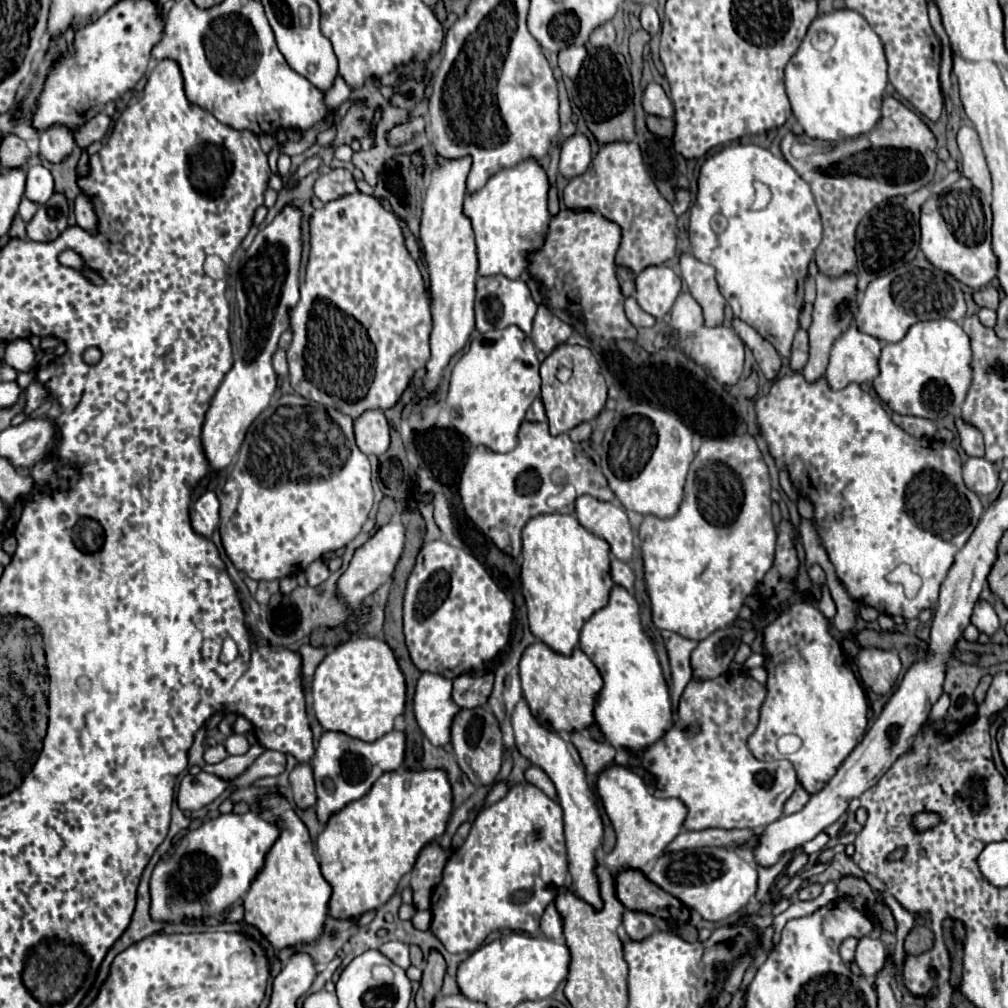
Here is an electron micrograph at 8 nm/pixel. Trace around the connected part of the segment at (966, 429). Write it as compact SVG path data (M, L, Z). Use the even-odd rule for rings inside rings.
M962 417L956 419L956 429L958 429L964 451L970 457L982 457L984 455L984 437L982 437L982 433L974 425L966 423Z

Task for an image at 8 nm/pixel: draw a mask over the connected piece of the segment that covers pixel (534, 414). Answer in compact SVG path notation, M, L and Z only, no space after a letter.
M536 399L536 401L532 403L526 419L528 419L528 421L546 421L546 411L544 411L542 399Z

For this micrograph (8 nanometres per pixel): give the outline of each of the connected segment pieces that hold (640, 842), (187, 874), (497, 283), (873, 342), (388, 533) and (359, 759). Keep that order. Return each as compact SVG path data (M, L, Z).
M616 765L616 769L604 769L598 777L596 790L618 839L614 851L604 857L604 865L612 875L624 867L636 867L648 873L664 847L684 829L688 809L680 799L654 797L646 789L642 777L622 765Z
M248 811L244 815L228 813L220 815L202 827L188 831L184 835L184 843L178 845L172 855L164 855L160 863L156 865L152 879L150 879L150 895L152 895L152 905L150 905L150 915L154 921L178 921L182 915L186 917L214 917L220 915L224 909L228 909L232 903L236 903L240 897L244 897L252 885L252 881L258 877L258 873L264 867L266 855L280 837L280 827L278 823L270 823L260 817L260 811Z
M490 275L476 279L476 329L480 333L494 329L504 329L508 325L518 325L522 331L532 329L532 321L538 305L534 303L530 289L520 279L508 279L504 275Z
M852 325L830 351L830 363L826 369L828 385L838 391L850 383L866 383L878 375L880 341L866 333L860 333Z
M392 521L392 523L386 523L378 529L378 533L366 541L364 547L360 547L348 569L342 573L340 581L338 581L338 589L340 589L340 595L342 599L350 605L350 607L358 607L360 601L366 597L366 595L372 595L382 583L388 581L388 577L394 573L394 567L402 555L402 547L404 547L404 525L398 523L398 521Z
M326 731L316 747L316 755L310 761L314 779L316 779L316 815L322 825L328 823L328 819L344 809L348 803L364 797L372 783L386 771L396 771L400 769L404 761L404 733L400 731L390 731L388 735L364 743L360 739L352 739L348 735L340 735L336 731Z

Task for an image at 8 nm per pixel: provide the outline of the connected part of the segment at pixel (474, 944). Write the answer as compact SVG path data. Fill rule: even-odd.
M518 783L508 791L504 799L478 813L464 845L450 855L442 871L442 881L432 893L430 931L442 941L444 949L450 953L476 951L490 933L500 929L536 935L544 909L566 887L568 859L564 845L562 809L536 785Z

